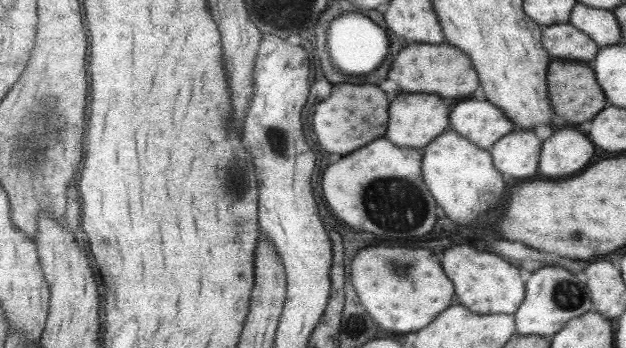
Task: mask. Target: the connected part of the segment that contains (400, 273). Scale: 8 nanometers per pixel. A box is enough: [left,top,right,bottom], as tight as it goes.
[349,245,454,331]

